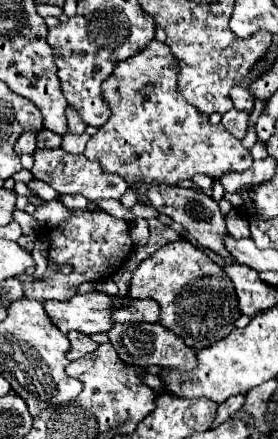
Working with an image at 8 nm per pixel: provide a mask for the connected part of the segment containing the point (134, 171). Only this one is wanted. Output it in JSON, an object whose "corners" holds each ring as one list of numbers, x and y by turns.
{"corners":[[153,40,147,48,117,64,113,74,103,84,103,98,111,108,109,120,99,128,95,136,87,142,85,156,95,158,105,174,117,174,127,180,129,188,137,192,141,206,151,206,145,200,145,188,149,184,177,184,179,180,193,178,197,172,219,180,227,172,243,172,251,166,251,154,241,146,237,138,233,138,221,124,211,126,207,116,201,116,191,104,185,102,181,92,177,90,177,60,173,60,173,52,167,44]]}

